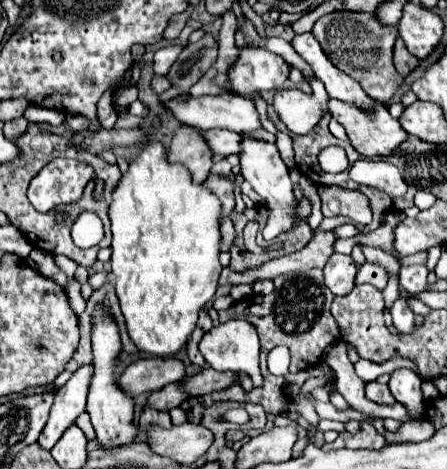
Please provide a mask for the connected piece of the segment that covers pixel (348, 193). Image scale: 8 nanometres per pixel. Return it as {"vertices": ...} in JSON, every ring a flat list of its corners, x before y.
{"vertices":[[319,186,319,198,323,202,323,216,347,216,357,224,371,222,369,200,355,190,343,190,337,186]]}

